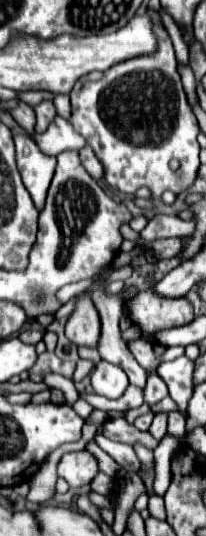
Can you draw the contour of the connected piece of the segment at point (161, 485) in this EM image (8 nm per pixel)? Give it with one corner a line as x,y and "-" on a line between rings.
170,433
164,435
164,439
158,443
158,447
154,449
154,459
156,459
156,479
154,479
154,493
156,495
164,495
168,485
170,485
170,479
172,479
172,473
170,473
170,461
172,461
172,455
176,449
182,447
182,439
180,437
174,437

